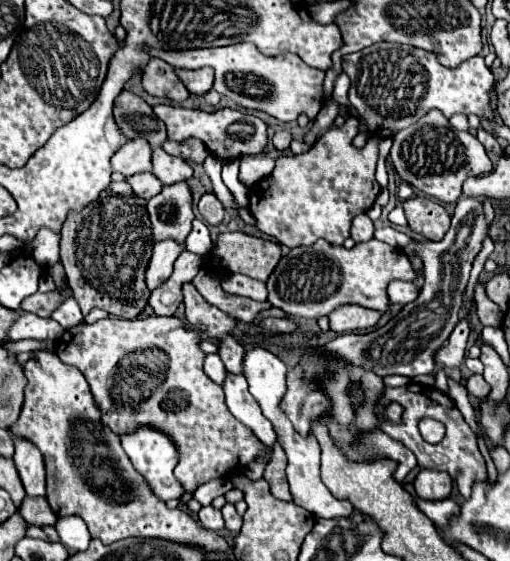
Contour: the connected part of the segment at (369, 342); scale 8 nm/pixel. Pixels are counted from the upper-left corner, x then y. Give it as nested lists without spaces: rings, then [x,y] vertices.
[[[458,199],[456,213],[452,215],[452,227],[444,235],[442,241],[422,241],[422,245],[408,245],[406,253],[418,253],[424,261],[424,285],[416,301],[402,307],[402,311],[392,317],[384,327],[374,329],[370,333],[344,333],[338,335],[324,347],[328,355],[340,355],[342,359],[364,365],[380,377],[390,373],[416,377],[422,373],[430,373],[434,369],[434,351],[450,337],[452,329],[458,323],[458,311],[462,307],[462,295],[470,277],[472,261],[482,247],[482,239],[486,237],[486,221],[482,213],[480,199]]]

